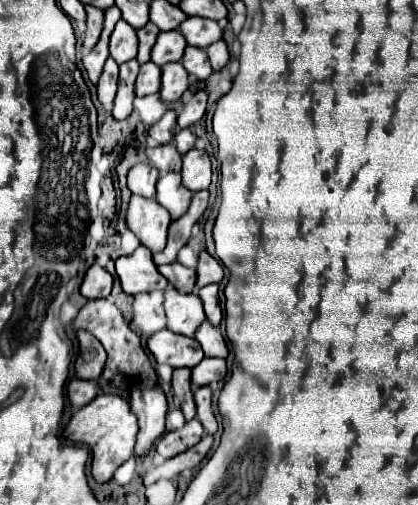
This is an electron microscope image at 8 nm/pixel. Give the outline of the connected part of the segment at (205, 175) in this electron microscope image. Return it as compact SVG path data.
M192 148L182 156L182 160L182 184L186 184L186 188L190 188L192 192L206 190L212 180L212 168L206 150Z

